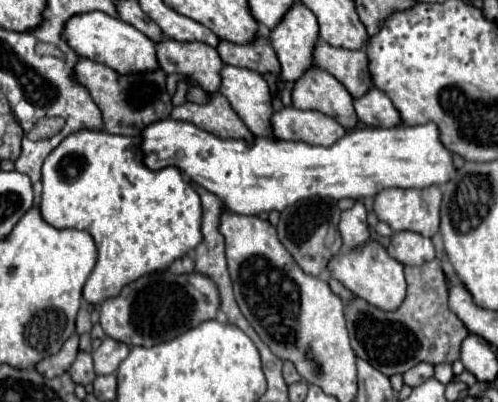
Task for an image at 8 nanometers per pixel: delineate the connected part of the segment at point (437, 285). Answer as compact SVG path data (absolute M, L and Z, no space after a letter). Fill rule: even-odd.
M440 259L420 267L404 267L408 295L398 311L380 311L364 299L346 305L346 325L352 349L384 375L404 373L418 363L454 363L460 359L460 345L468 337L464 323L448 307L448 283Z

